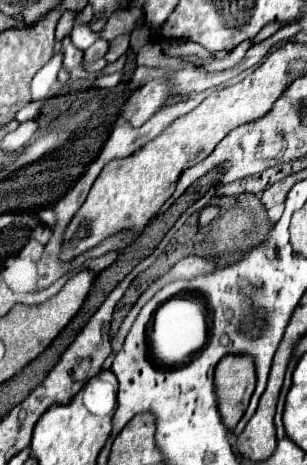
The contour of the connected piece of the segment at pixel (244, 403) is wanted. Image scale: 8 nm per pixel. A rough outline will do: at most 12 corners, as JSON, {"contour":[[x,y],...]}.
{"contour":[[249,354],[215,368],[219,412],[233,428],[257,384]]}

